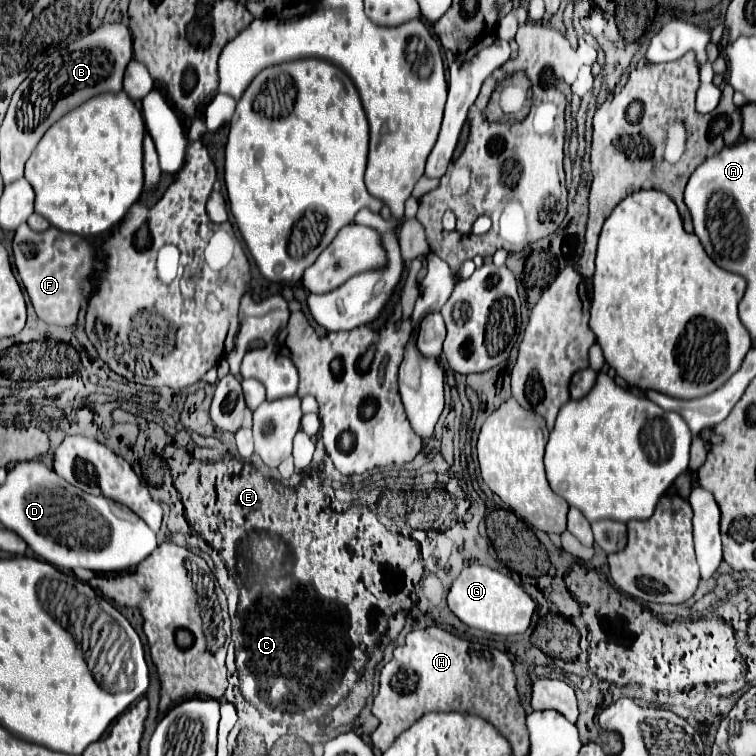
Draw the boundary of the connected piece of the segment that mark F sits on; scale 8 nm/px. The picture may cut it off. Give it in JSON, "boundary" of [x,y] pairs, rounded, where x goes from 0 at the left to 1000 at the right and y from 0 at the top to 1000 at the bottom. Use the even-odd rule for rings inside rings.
{"boundary":[[[30,295],[20,306],[17,340],[52,422],[67,430],[97,430],[102,425],[107,398],[104,374],[110,366],[118,366],[123,356],[123,327],[112,316],[83,308],[73,300],[65,300],[57,308],[46,308],[36,295]]]}

